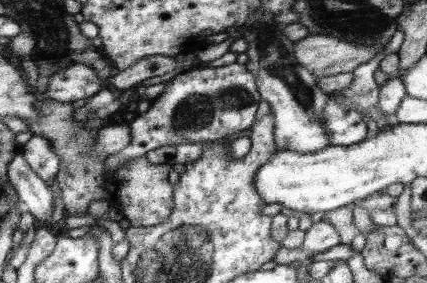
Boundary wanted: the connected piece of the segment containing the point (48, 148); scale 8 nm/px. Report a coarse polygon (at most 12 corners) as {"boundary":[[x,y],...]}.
{"boundary":[[33,135],[20,152],[49,187],[61,161],[53,145]]}

